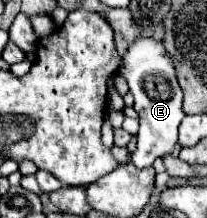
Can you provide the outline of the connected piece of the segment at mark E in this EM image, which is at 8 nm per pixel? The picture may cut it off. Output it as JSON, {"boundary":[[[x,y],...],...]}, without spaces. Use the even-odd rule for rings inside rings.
{"boundary":[[[141,38],[133,46],[129,46],[123,56],[123,64],[119,74],[127,80],[129,90],[135,96],[135,112],[139,114],[139,134],[137,134],[137,150],[131,156],[131,162],[139,168],[147,168],[155,162],[155,158],[169,156],[177,144],[177,128],[185,118],[183,112],[183,92],[177,84],[177,76],[173,70],[173,62],[165,54],[163,42],[153,38]]]}

